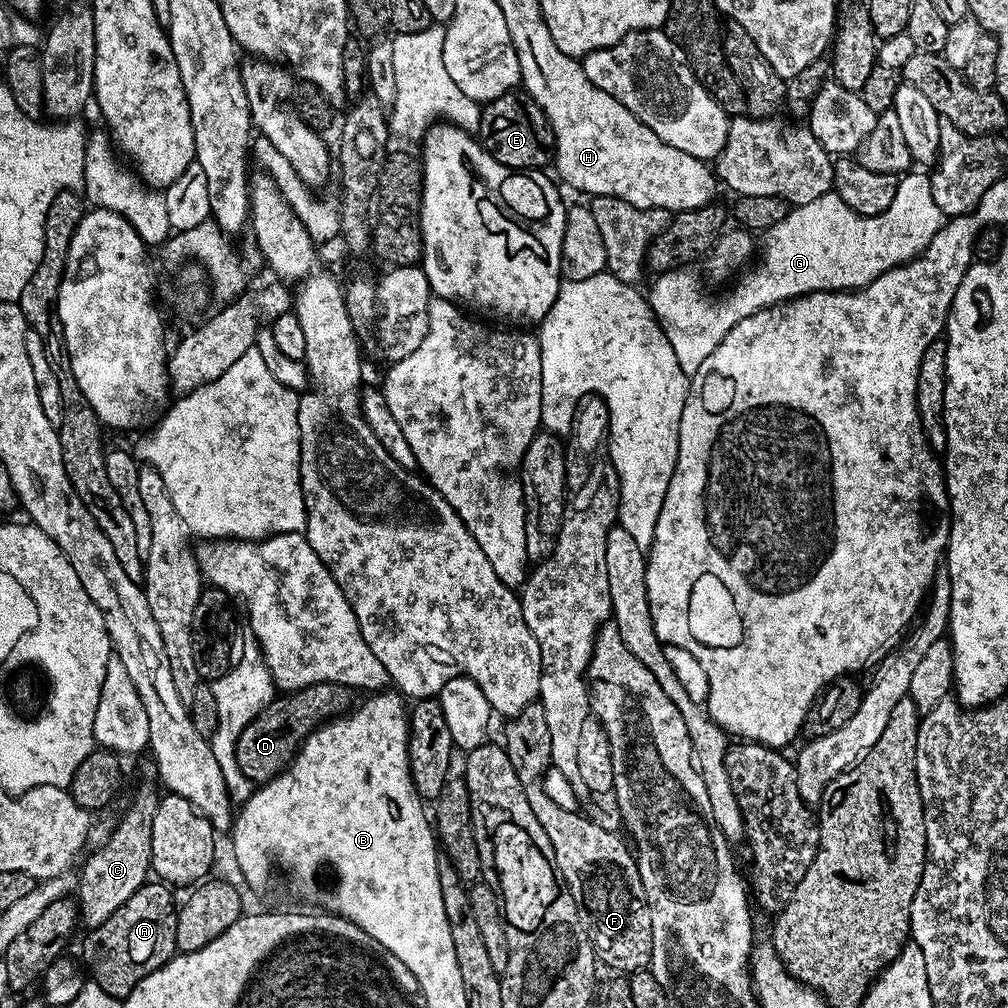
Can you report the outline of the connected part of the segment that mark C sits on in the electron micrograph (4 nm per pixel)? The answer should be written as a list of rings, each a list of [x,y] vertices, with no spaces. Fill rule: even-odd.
[[[144,784],[132,796],[128,809],[120,816],[120,821],[114,824],[104,844],[94,850],[84,869],[78,875],[78,916],[81,921],[88,923],[89,929],[96,928],[130,894],[134,894],[149,879],[152,872],[152,855],[150,854],[150,826],[154,822],[154,810],[158,810],[160,796],[150,785]]]

